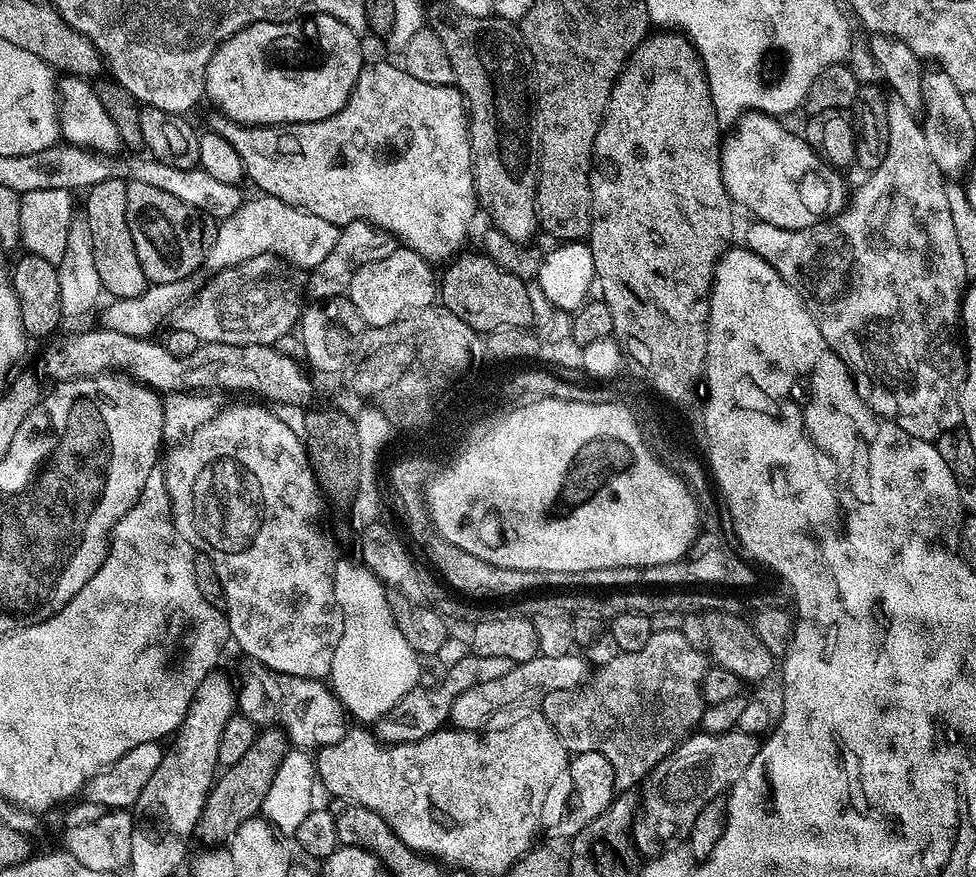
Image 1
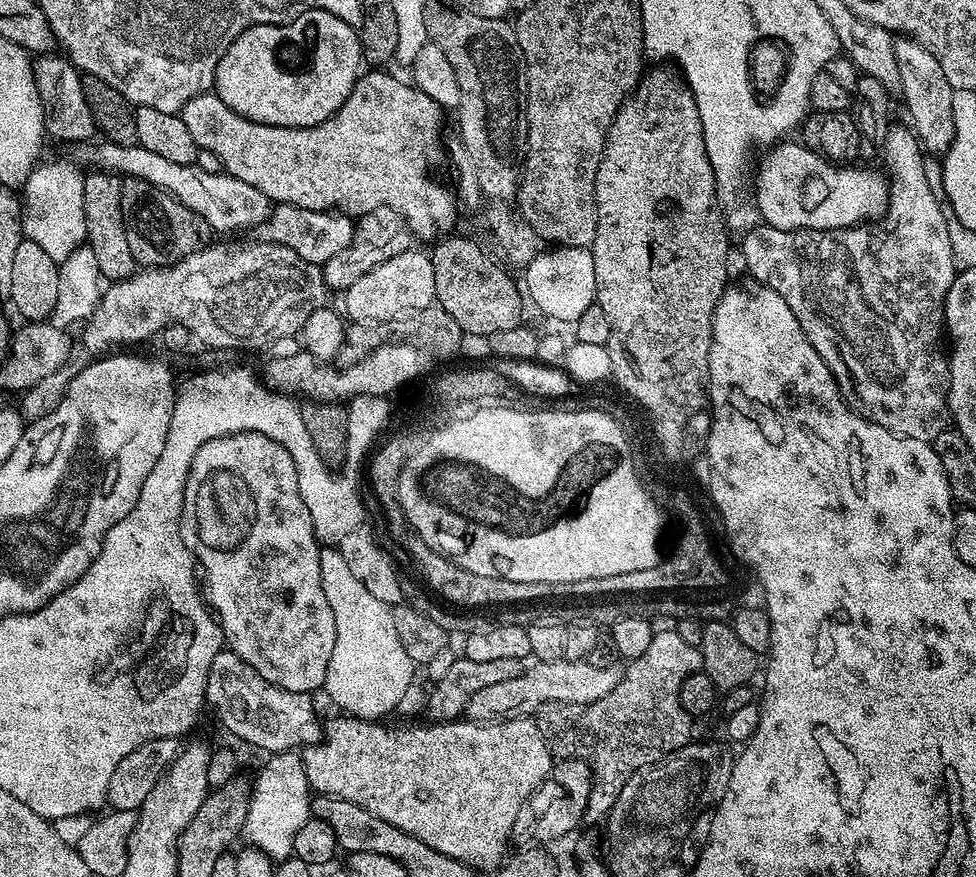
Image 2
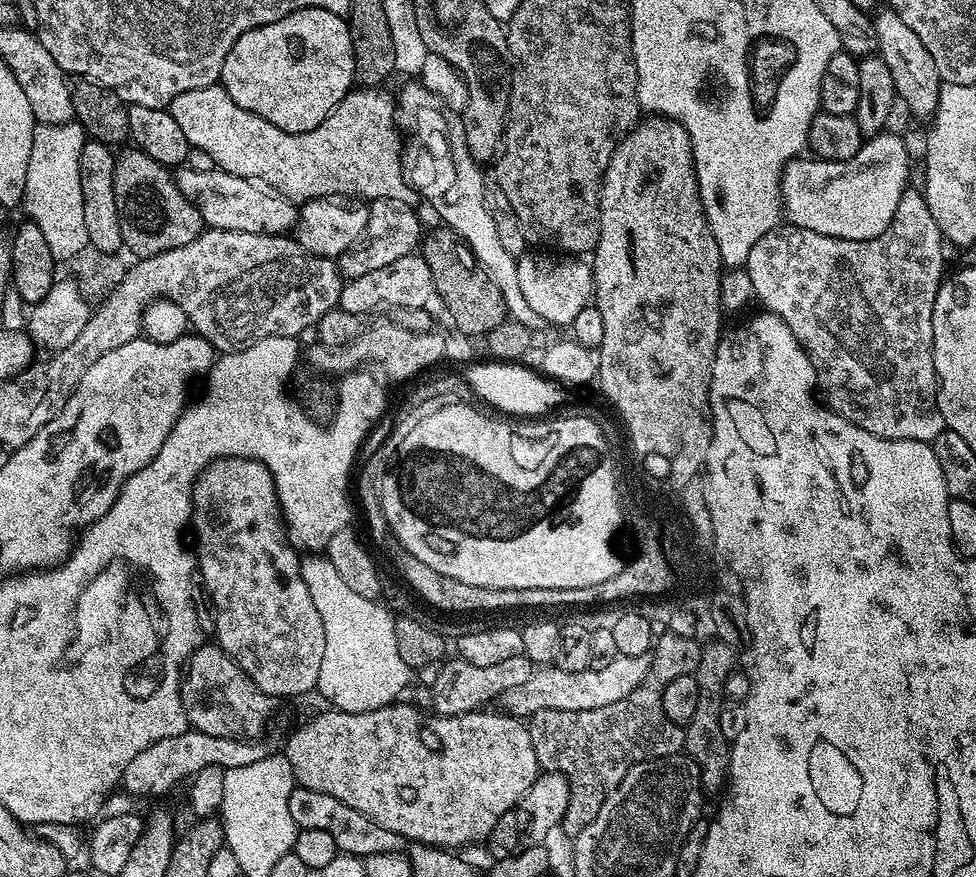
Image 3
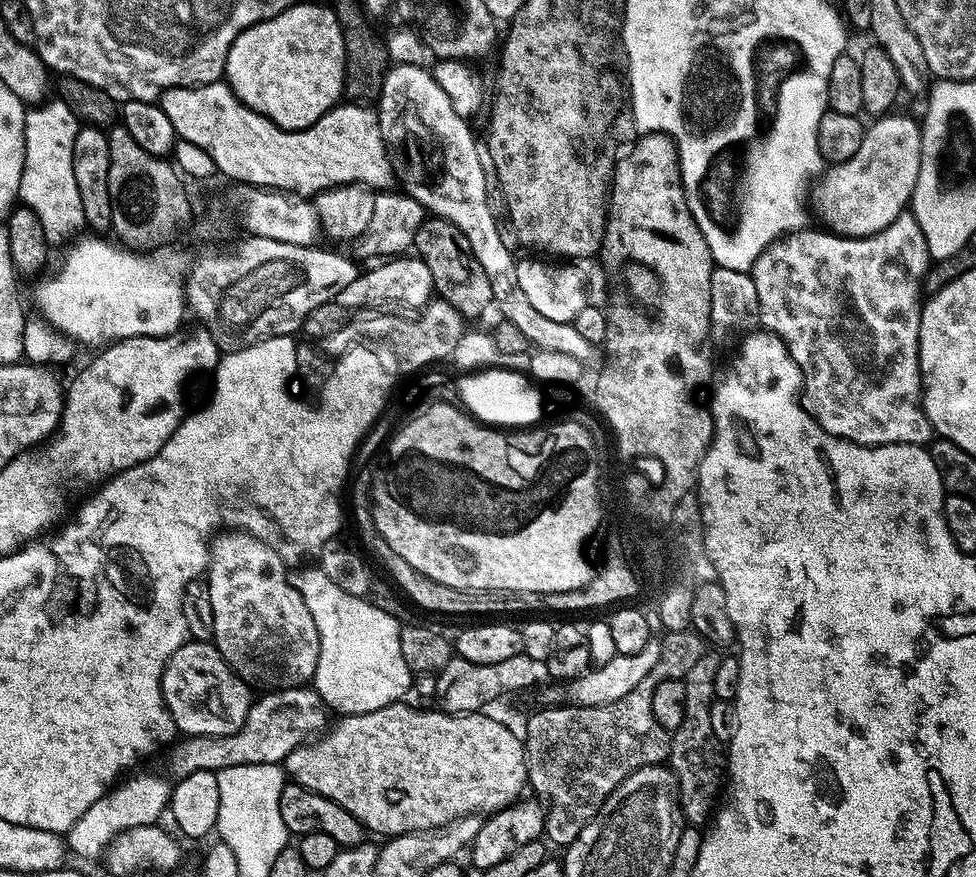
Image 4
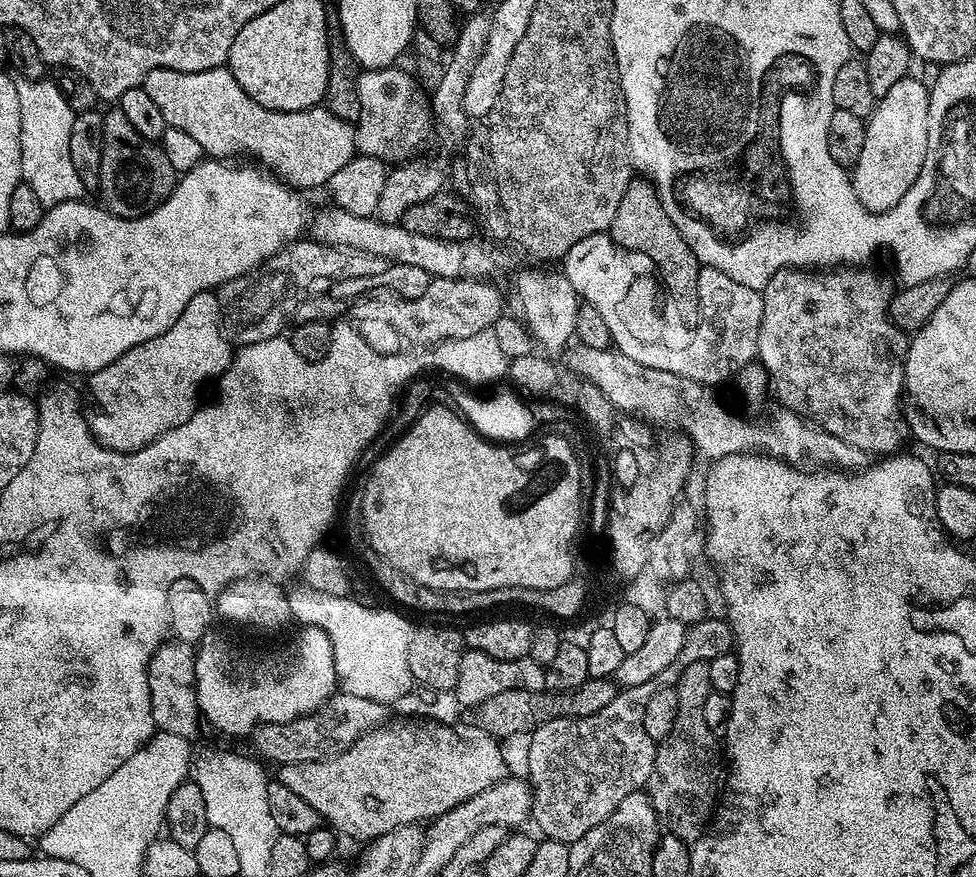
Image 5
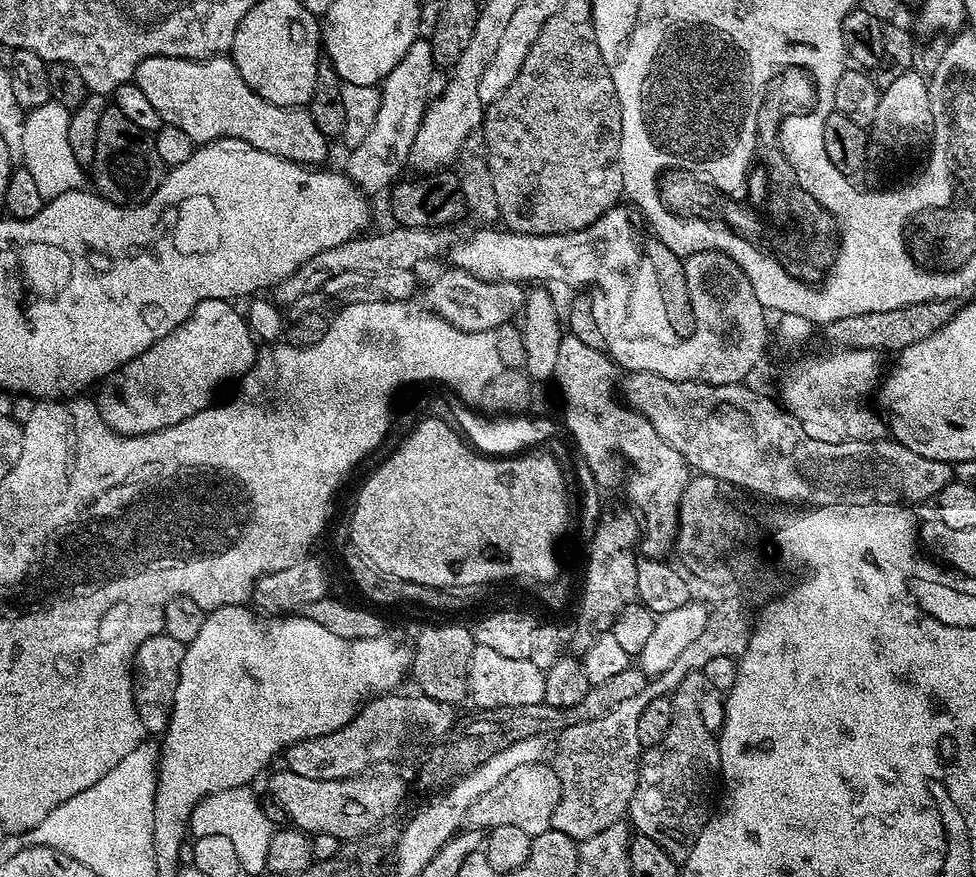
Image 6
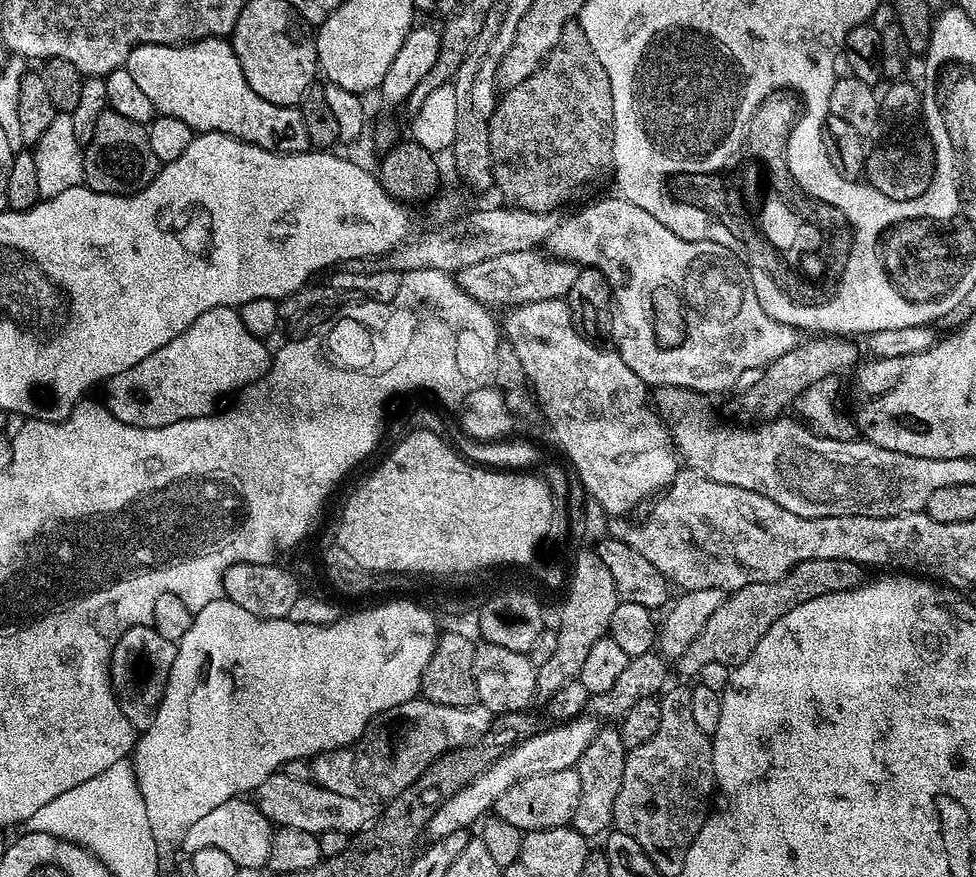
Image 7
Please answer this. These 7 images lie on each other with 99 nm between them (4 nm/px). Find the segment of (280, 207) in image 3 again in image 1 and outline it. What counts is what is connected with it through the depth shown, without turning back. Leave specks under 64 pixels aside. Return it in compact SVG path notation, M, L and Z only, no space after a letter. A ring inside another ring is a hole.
M90 150L84 156L84 180L80 180L80 190L87 190L95 186L98 182L106 182L109 178L119 178L119 180L137 180L146 182L146 186L158 186L158 190L166 190L166 194L174 194L174 198L182 198L190 206L194 206L200 212L207 212L210 216L215 216L217 221L224 220L234 210L238 210L242 203L240 188L234 184L218 182L210 174L197 166L194 168L175 168L161 160L151 158L128 158L132 160L124 161L121 158L113 158L103 154L97 154Z

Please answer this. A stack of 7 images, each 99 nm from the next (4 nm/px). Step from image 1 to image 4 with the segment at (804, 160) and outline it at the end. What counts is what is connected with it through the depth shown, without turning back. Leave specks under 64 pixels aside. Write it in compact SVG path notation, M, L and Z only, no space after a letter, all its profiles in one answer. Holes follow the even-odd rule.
M892 112L872 124L865 129L858 153L844 163L831 165L824 176L832 206L831 227L841 235L866 237L881 232L903 215L917 184L921 162L921 125L917 119Z

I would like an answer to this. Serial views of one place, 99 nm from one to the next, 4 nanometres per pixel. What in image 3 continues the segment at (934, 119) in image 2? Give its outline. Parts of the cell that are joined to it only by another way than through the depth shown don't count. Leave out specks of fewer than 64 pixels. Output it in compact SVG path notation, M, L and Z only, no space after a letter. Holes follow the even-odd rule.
M881 7L876 14L874 23L878 55L886 62L886 66L890 66L897 97L902 104L904 100L905 106L914 115L931 117L942 100L942 94L940 94L942 81L938 74L938 66L934 66L934 58L930 58L930 50L922 46L922 38L918 38L918 34L914 34L914 30L910 30L910 26L902 22L902 18L898 18L893 8Z

